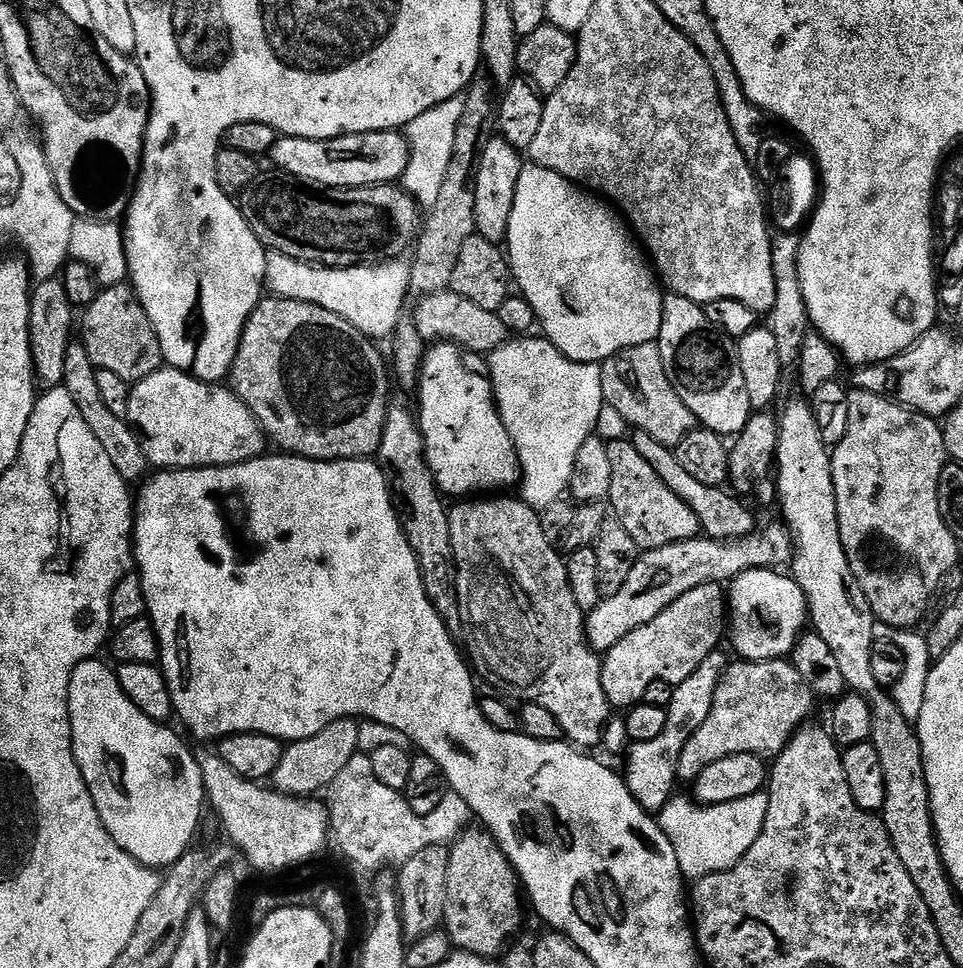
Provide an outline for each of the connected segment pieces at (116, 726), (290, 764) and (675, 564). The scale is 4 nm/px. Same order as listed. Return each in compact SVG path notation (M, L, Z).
M100 658L83 660L72 671L68 683L72 757L92 795L100 823L136 863L167 870L189 847L206 793L195 763L175 764L136 733L155 728L157 721L137 713L122 684Z
M348 726L324 728L310 738L291 741L281 751L280 761L270 776L270 780L276 783L275 791L288 798L312 798L315 792L323 793L354 753L352 732L344 727Z
M787 527L768 528L765 532L756 530L751 536L735 539L733 542L720 543L717 539L695 538L684 540L678 544L666 545L660 549L645 551L632 565L632 569L628 572L628 577L624 583L612 593L601 599L600 604L594 611L587 613L586 616L586 640L593 649L607 650L618 646L618 642L622 642L622 638L626 638L626 634L630 634L634 630L638 630L638 626L646 626L646 622L654 622L654 618L658 618L658 614L662 614L662 610L666 610L666 606L670 606L674 602L678 602L678 598L685 596L690 590L694 590L703 584L713 582L731 582L744 572L749 572L755 568L771 568L775 569L776 564L784 564L793 559L794 556L794 537Z

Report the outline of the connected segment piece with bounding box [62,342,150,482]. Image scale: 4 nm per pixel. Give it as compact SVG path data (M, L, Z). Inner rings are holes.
M73 342L68 345L66 354L66 374L64 375L63 389L69 392L69 396L90 434L98 440L101 450L106 452L107 457L114 464L115 470L121 475L122 479L127 482L134 480L143 481L149 475L150 465L144 451L140 449L140 441L133 429L129 427L123 419L120 420L115 416L113 405L107 404L98 390L96 381L98 372L90 362L86 354L84 345L80 342ZM144 476L144 477L143 477Z

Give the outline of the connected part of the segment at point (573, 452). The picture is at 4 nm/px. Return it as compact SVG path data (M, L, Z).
M532 338L509 339L492 351L487 360L492 367L490 379L496 406L512 439L512 447L516 449L522 484L524 480L522 499L531 508L543 510L549 508L555 500L561 499L568 483L573 483L574 469L578 464L576 455L584 452L584 444L596 432L599 411L605 403L600 365L576 364L561 356L547 339L528 339Z

